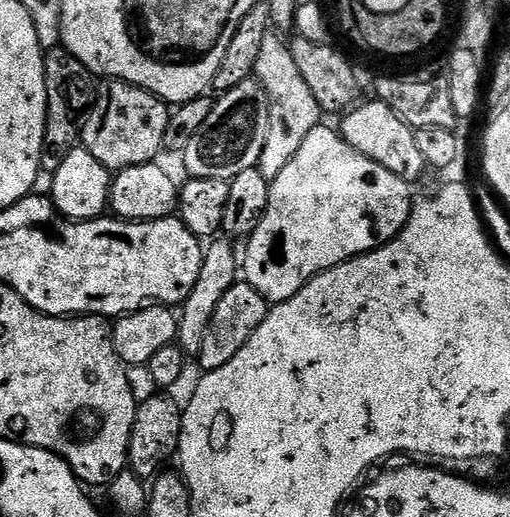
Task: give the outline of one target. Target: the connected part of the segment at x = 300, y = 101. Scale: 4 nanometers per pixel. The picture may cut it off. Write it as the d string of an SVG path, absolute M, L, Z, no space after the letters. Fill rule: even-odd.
M271 30L263 38L263 46L259 46L259 62L255 62L253 76L263 86L269 103L269 129L267 142L263 146L263 154L257 163L257 169L272 182L279 178L279 173L295 158L299 146L303 146L307 134L322 123L323 113L319 102L315 102L315 94L311 94L307 82L303 82L303 74L295 67L295 58L291 58L288 43L276 36Z

